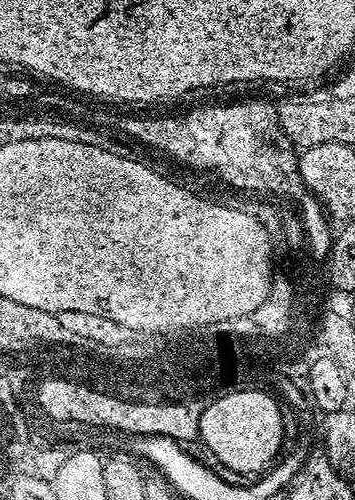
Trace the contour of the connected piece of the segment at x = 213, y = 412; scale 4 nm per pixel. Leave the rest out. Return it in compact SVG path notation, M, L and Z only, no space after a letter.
M229 389L226 395L210 398L205 408L200 408L198 414L199 443L202 443L215 458L221 467L231 470L237 467L240 471L253 470L253 467L265 463L269 455L273 455L273 447L277 447L277 414L282 410L265 391L253 391L257 389Z

